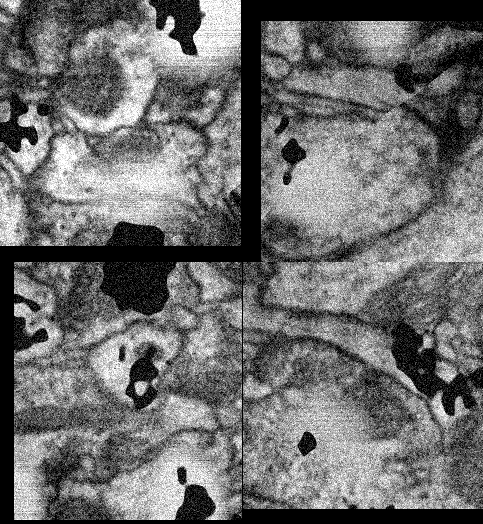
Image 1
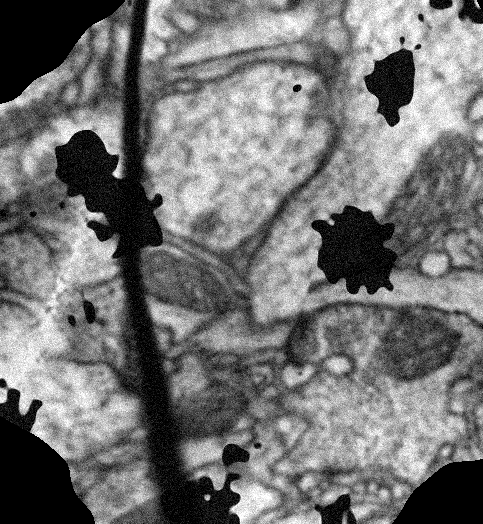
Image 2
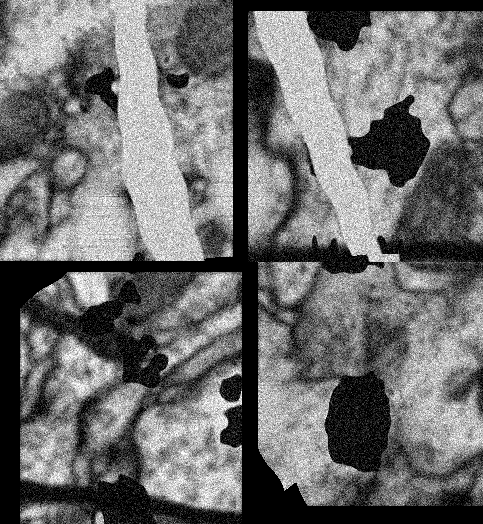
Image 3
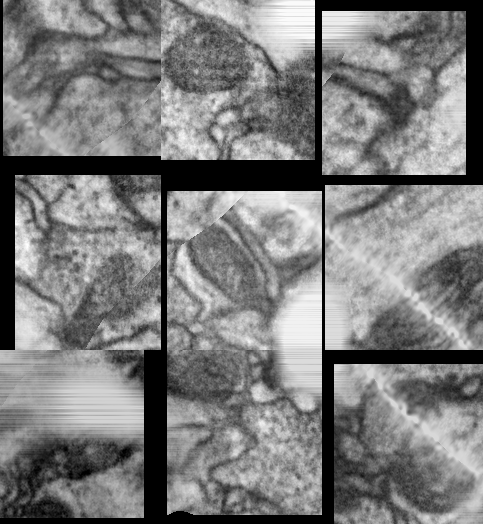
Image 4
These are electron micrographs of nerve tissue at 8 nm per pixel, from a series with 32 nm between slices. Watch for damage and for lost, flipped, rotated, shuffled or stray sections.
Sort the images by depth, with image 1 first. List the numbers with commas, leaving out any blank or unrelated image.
1, 2, 4, 3

